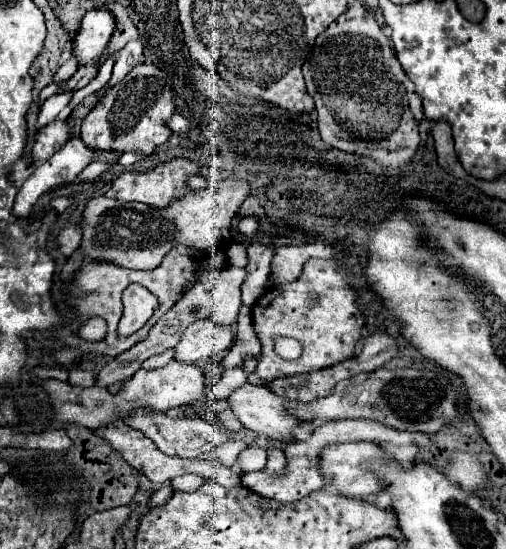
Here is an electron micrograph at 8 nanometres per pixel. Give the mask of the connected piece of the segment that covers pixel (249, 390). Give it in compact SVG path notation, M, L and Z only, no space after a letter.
M242 385L240 389L236 389L230 397L230 407L234 411L234 415L240 419L240 423L250 429L250 431L256 431L258 435L266 435L270 439L280 439L280 441L294 441L294 429L298 425L304 425L306 421L300 421L298 417L294 417L288 407L286 407L286 401L282 397L278 397L266 386Z

